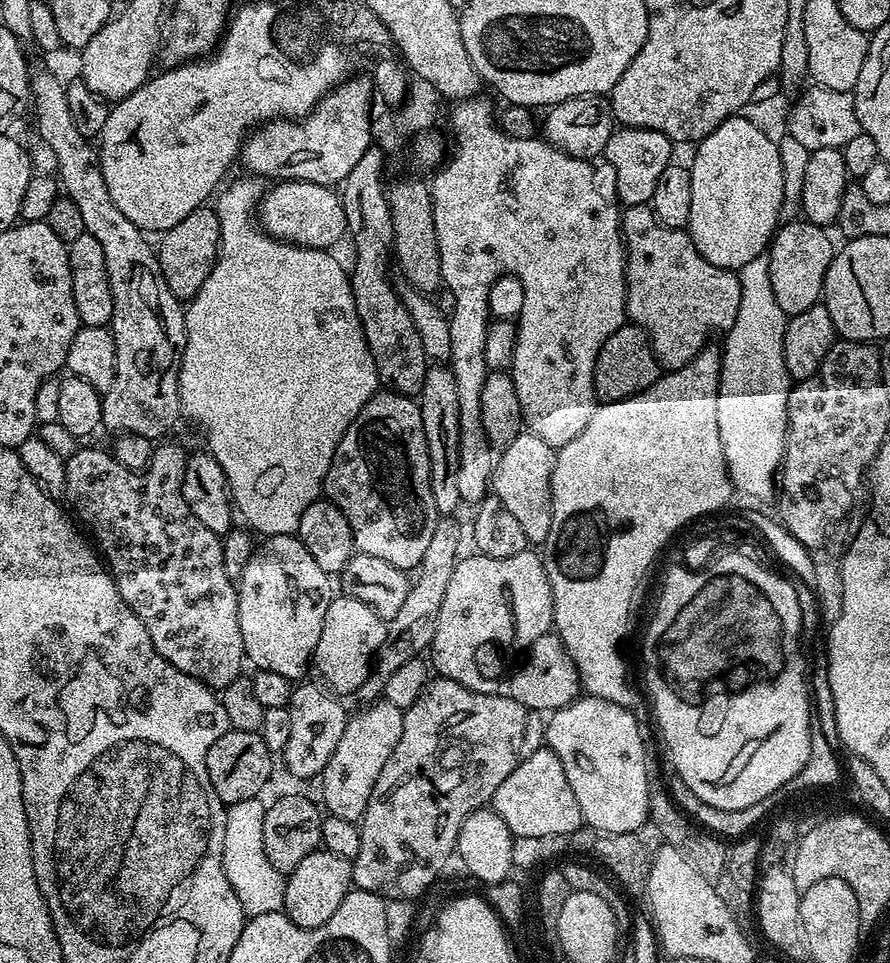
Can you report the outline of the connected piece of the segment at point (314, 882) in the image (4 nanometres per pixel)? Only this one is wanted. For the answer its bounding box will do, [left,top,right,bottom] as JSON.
[284,850,353,928]

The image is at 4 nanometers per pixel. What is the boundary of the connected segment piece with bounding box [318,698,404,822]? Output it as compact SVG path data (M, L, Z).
M383 698L361 708L364 708L361 712L353 711L349 715L348 725L346 730L342 730L338 747L318 777L319 799L322 804L324 799L323 807L327 815L357 822L364 817L366 802L370 802L374 782L378 782L378 774L382 774L382 766L386 766L390 754L394 754L394 746L398 746L398 738L402 738L404 721L404 709L390 706L390 702Z

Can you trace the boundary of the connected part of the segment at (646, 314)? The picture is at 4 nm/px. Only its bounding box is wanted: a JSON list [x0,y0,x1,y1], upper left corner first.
[620,203,742,372]

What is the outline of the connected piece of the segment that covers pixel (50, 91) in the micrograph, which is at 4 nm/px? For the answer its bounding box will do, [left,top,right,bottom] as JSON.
[30,68,186,441]

